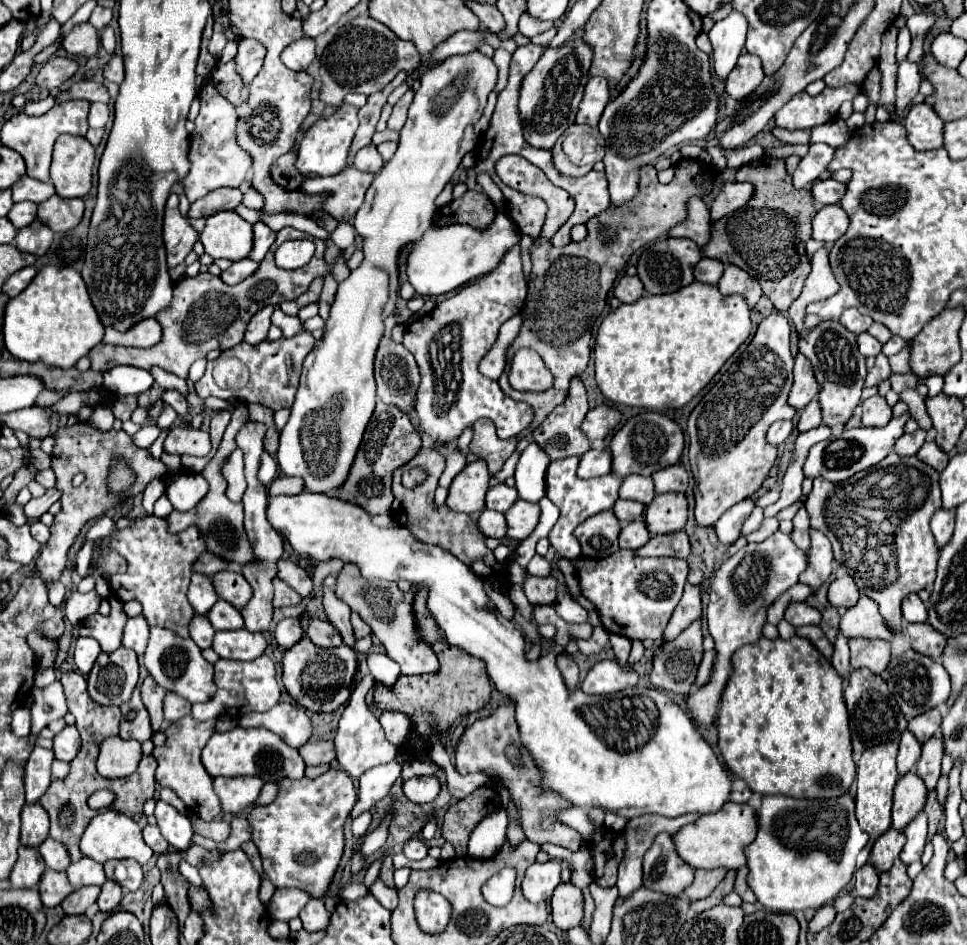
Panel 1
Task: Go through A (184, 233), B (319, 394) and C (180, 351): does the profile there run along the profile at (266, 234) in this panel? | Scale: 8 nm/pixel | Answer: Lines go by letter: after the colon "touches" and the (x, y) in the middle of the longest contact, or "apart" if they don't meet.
A: apart
B: apart
C: touches (270, 247)

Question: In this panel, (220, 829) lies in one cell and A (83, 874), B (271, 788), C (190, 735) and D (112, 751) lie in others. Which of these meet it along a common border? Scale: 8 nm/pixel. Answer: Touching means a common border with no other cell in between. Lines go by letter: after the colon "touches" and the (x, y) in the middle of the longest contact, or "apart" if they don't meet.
A: apart
B: apart
C: touches (205, 820)
D: apart

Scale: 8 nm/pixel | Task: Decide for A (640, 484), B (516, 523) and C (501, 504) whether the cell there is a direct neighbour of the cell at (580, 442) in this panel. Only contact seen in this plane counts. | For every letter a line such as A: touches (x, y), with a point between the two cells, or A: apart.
A: apart
B: apart
C: apart

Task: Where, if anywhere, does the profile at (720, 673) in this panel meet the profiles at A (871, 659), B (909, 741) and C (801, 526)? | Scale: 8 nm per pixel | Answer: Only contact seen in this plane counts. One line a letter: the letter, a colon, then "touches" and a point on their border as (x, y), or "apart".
A: apart
B: apart
C: touches (795, 544)

